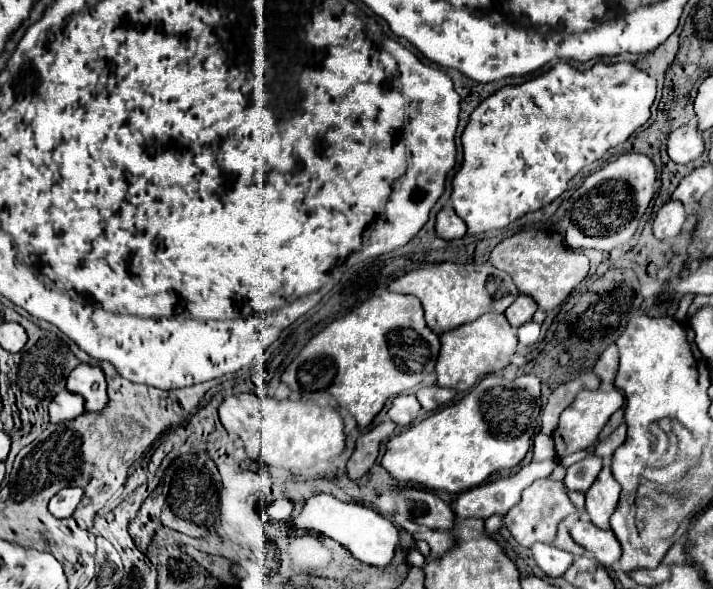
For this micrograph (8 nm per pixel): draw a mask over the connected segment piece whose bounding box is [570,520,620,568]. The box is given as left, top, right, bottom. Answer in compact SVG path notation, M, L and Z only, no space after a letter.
M576 520L570 528L572 538L584 546L600 566L612 568L620 560L620 542L612 530L602 530L592 522Z

